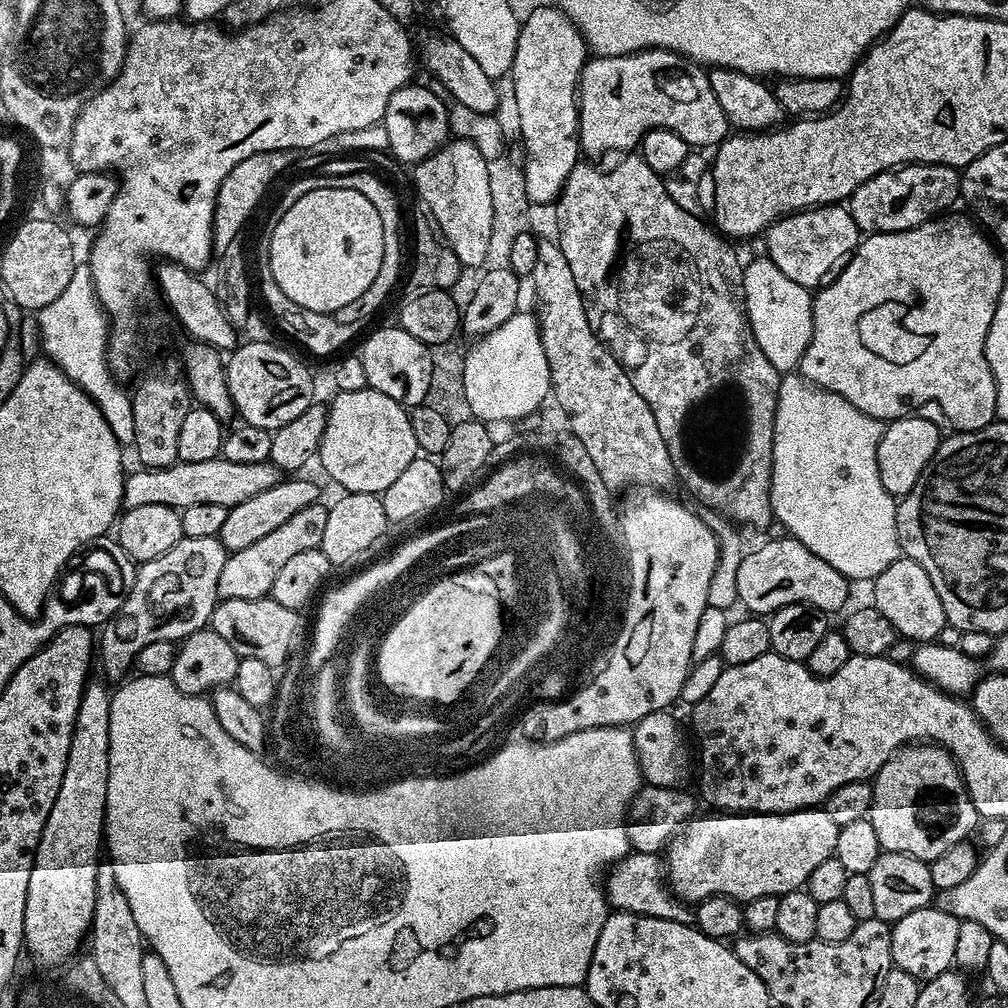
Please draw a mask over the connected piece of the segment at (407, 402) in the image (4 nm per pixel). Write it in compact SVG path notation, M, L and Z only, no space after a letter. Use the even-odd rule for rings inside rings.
M380 328L368 336L368 341L358 349L362 370L366 370L368 387L376 392L394 398L394 402L405 406L423 405L430 390L430 370L432 369L432 348L423 344L406 329Z

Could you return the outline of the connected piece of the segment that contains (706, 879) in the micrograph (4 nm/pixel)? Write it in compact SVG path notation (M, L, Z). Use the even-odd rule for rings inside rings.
M820 806L802 808L799 812L708 815L712 816L700 814L689 820L667 849L666 876L671 883L672 880L676 883L675 895L684 902L699 902L711 896L726 896L737 902L763 896L782 897L788 892L803 889L816 867L836 854L840 825Z

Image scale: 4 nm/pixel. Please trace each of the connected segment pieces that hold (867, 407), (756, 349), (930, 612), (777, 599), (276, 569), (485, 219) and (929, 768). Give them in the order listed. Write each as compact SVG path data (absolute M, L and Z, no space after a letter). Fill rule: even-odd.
M944 214L939 218L929 218L917 228L910 230L874 232L865 235L856 245L855 252L835 273L834 278L829 279L815 293L812 301L812 340L808 343L808 349L805 350L798 369L799 375L803 376L809 384L815 384L817 388L825 388L827 392L846 398L846 402L858 406L862 414L881 422L891 422L901 416L915 413L919 409L916 408L919 404L928 404L931 400L941 404L948 411L948 420L953 424L951 427L958 432L982 430L997 419L996 379L983 352L986 346L986 334L990 330L990 322L994 322L994 310L998 306L1002 286L1006 283L1005 257L998 251L997 245L971 219L963 220L960 216L952 215Z
M628 154L623 157L624 160L621 164L616 164L613 168L608 168L605 172L599 172L595 168L595 163L584 162L578 168L579 175L589 176L592 180L579 180L575 175L566 178L564 189L560 191L558 199L555 201L554 209L556 208L556 224L560 227L560 244L558 244L558 251L566 254L566 262L570 262L570 270L574 274L574 282L578 282L578 290L582 294L582 302L586 310L586 318L590 322L592 329L596 331L597 338L608 347L609 352L624 365L624 369L628 372L630 382L634 386L634 390L638 390L638 394L642 394L642 398L646 402L646 406L650 406L650 410L654 414L654 422L658 422L658 434L662 434L662 442L666 442L666 450L672 459L672 465L676 468L676 474L679 483L685 484L702 503L708 507L713 513L719 513L722 517L727 517L729 520L735 522L737 525L749 524L752 528L764 528L769 523L773 523L774 517L772 514L772 502L770 500L770 492L772 490L772 455L774 454L774 418L776 417L776 407L778 406L778 394L780 393L780 381L782 379L781 372L774 366L770 366L770 362L766 359L766 354L762 354L762 346L758 346L758 342L754 338L754 330L748 321L748 311L744 305L744 264L742 260L736 257L736 252L731 248L733 245L729 243L725 237L721 236L716 231L715 227L703 224L699 219L701 218L695 212L687 212L678 206L674 199L670 198L667 193L667 186L665 184L665 177L661 173L655 172L648 168L648 163L644 161L644 157L639 154Z
M901 558L895 560L882 574L877 576L871 585L874 607L896 627L901 637L909 636L915 642L932 642L943 628L946 628L942 602L938 598L938 590L934 590L934 582L930 582L930 574L918 566L918 562Z
M791 538L784 540L768 540L761 548L756 548L745 554L737 566L737 598L741 605L745 604L749 608L749 613L757 617L764 618L769 614L776 612L780 608L785 608L791 604L809 604L825 614L833 614L848 600L848 587L850 581L830 562L822 562L818 554L814 554L802 542Z
M317 502L306 506L306 510L298 510L298 514L294 514L294 518L282 522L282 526L278 526L278 530L273 530L270 534L266 534L266 538L254 542L254 546L246 546L246 550L231 553L222 566L222 574L218 574L217 597L220 600L265 599L272 591L274 578L278 578L280 571L291 565L297 554L302 554L302 550L314 550L320 546L328 517L328 508L322 504Z
M452 138L411 169L412 184L429 214L436 219L434 224L444 235L443 243L451 248L465 269L479 269L489 249L494 213L487 164L474 142Z
M916 742L901 748L876 771L871 785L872 805L866 819L874 826L874 834L878 834L883 851L910 854L931 862L947 854L956 843L967 841L977 831L976 807L968 797L968 787L960 777L960 768L955 758L935 742Z

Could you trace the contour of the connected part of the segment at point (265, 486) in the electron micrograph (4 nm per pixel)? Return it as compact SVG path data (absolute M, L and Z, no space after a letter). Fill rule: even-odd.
M223 458L207 460L206 462L177 462L169 468L139 470L127 477L124 482L123 507L134 506L170 506L182 509L186 506L206 506L214 502L214 506L222 506L226 510L254 498L254 494L262 494L262 490L270 490L270 486L280 483L282 473L270 462L230 462Z

